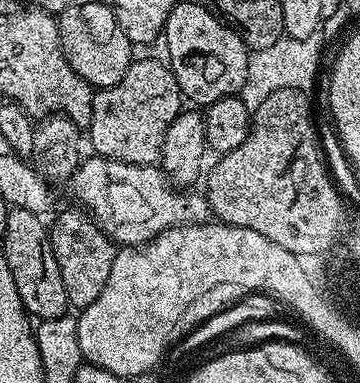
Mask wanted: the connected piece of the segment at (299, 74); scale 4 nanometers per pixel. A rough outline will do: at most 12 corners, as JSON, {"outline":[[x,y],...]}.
{"outline":[[320,35],[250,53],[239,93],[250,121],[282,90],[308,96]]}

